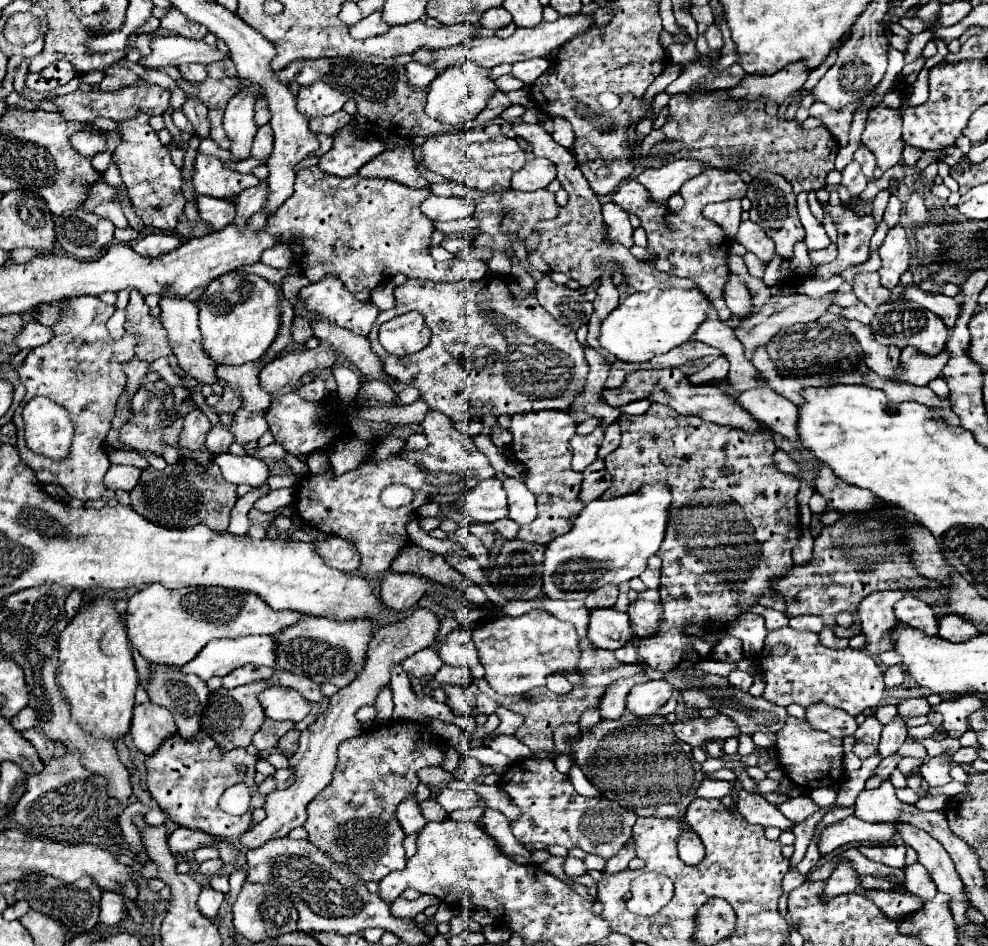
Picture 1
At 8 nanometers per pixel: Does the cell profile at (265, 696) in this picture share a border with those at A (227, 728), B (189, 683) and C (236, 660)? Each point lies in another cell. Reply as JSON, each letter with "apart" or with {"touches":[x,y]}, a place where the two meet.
{"A":{"touches":[259,700]},"B":"apart","C":"apart"}

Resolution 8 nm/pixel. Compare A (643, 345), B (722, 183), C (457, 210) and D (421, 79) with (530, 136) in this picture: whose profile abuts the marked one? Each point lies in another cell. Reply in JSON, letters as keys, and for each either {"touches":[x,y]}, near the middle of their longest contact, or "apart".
{"A":{"touches":[664,287]},"B":{"touches":[675,275]},"C":"apart","D":"apart"}

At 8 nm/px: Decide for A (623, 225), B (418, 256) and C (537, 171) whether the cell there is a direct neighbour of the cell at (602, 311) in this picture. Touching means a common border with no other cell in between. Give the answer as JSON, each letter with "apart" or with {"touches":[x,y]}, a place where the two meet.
{"A":"apart","B":"apart","C":"apart"}

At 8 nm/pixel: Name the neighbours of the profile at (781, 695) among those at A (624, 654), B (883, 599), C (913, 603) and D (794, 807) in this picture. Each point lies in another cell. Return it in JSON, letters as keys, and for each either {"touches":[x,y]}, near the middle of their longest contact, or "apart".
{"A":"apart","B":{"touches":[869,654]},"C":"apart","D":"apart"}

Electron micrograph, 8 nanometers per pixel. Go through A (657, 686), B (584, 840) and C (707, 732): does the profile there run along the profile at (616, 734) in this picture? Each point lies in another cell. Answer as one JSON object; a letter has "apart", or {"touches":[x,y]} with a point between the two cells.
{"A":{"touches":[638,715]},"B":{"touches":[621,805]},"C":{"touches":[681,739]}}

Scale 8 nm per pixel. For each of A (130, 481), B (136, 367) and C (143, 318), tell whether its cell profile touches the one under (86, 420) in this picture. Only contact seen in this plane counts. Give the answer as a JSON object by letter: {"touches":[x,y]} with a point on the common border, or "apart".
{"A":{"touches":[105,476]},"B":{"touches":[125,374]},"C":{"touches":[134,345]}}

